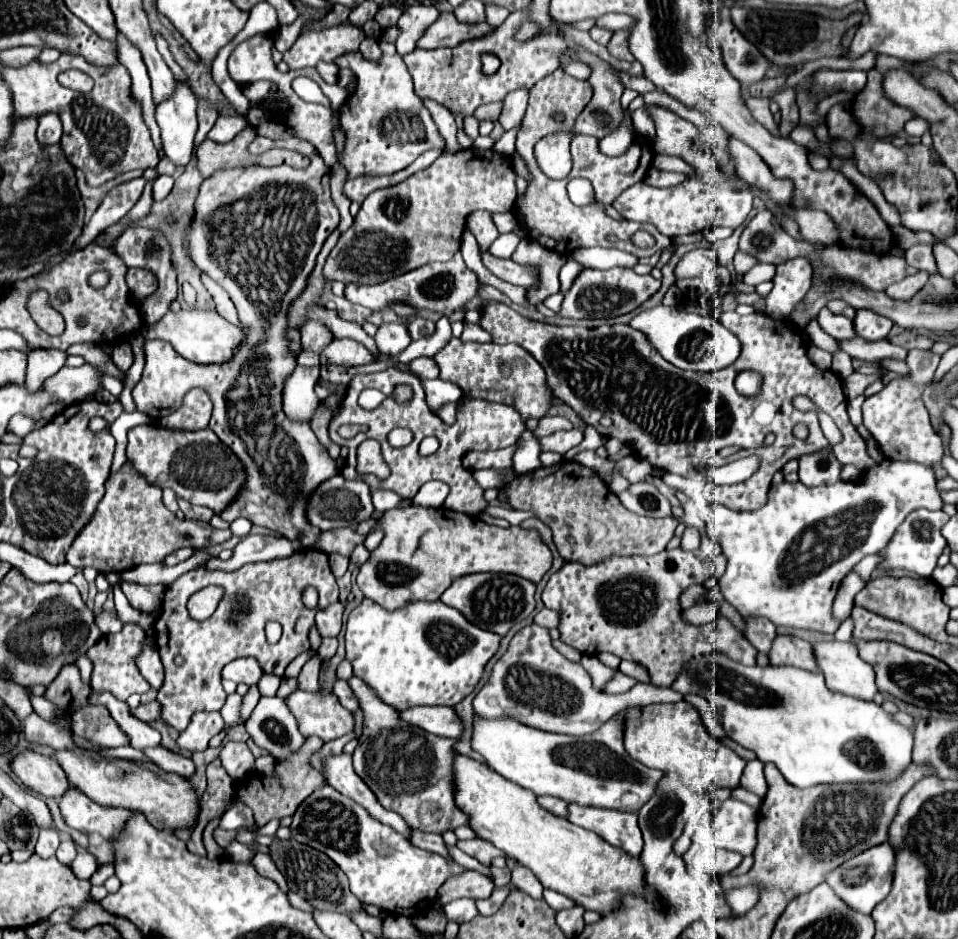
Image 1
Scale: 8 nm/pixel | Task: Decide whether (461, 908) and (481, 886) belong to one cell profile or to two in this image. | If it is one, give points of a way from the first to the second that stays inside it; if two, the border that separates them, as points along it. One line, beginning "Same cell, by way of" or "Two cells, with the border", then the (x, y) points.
Two cells, with the border (438, 903), (446, 905), (446, 903), (451, 903), (454, 902), (456, 899), (461, 898), (470, 898), (476, 900)

